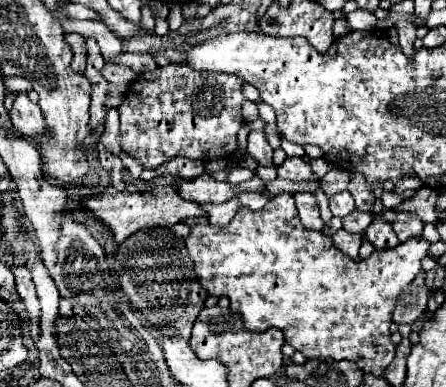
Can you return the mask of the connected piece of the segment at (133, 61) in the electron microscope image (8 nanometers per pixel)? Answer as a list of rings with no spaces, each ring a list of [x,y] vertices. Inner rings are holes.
[[[124,51],[119,60],[123,62],[123,65],[135,68],[135,70],[137,70],[137,74],[153,72],[153,70],[157,70],[157,68],[159,68],[159,66],[157,66],[157,62],[155,62],[155,58],[153,58],[150,53],[131,54]]]

